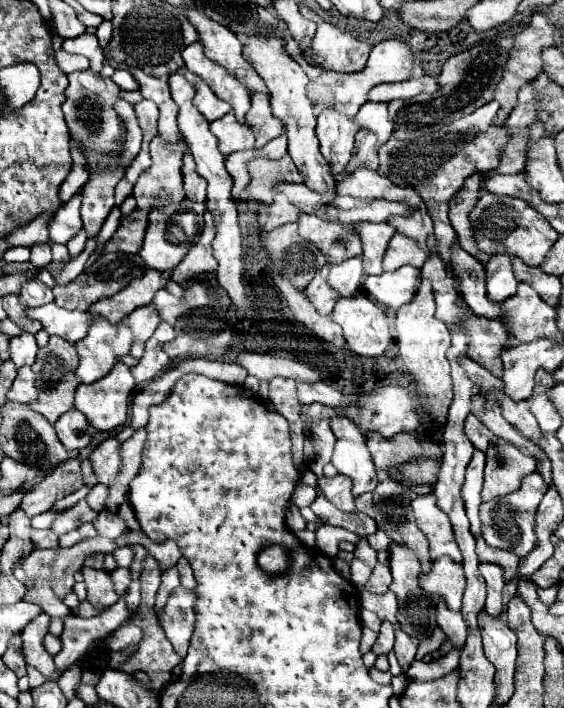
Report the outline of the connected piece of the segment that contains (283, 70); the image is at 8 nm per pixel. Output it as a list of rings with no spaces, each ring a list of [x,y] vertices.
[[[240,36],[244,50],[246,50],[246,60],[252,62],[260,78],[270,90],[270,106],[272,114],[280,118],[286,126],[286,136],[288,136],[288,154],[292,156],[298,172],[304,178],[304,184],[316,192],[322,194],[322,202],[330,202],[334,198],[334,178],[330,174],[330,166],[324,160],[324,156],[318,150],[318,138],[314,134],[316,126],[316,116],[312,110],[312,102],[306,96],[306,86],[308,86],[308,76],[304,74],[302,66],[294,62],[292,58],[286,58],[282,54],[282,42],[270,42],[270,38],[244,38]]]

